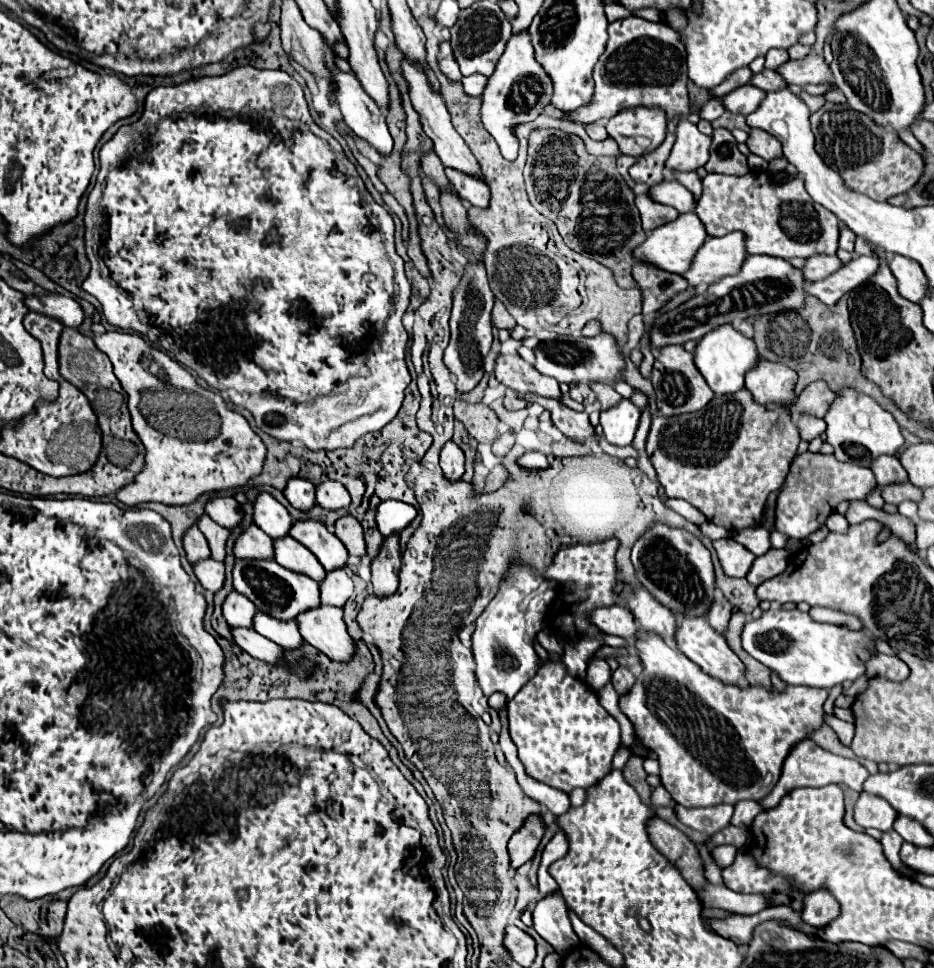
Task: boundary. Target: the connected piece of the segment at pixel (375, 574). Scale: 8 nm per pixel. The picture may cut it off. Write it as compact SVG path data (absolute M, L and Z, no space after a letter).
M398 536L384 538L378 556L372 560L372 586L374 594L378 596L390 596L398 590L398 572L400 572L400 548L398 548Z

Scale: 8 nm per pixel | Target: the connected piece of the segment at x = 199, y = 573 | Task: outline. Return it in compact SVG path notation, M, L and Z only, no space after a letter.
M204 558L204 560L198 560L196 564L192 564L192 568L194 568L194 574L196 574L198 582L206 590L216 592L216 590L222 588L222 584L224 584L224 562Z

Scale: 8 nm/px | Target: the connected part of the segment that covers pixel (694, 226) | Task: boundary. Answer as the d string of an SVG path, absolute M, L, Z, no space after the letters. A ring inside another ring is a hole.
M686 212L686 214L680 214L676 220L652 230L646 236L646 240L632 250L632 256L636 262L646 262L654 268L680 274L684 272L684 268L688 268L688 264L692 264L692 256L696 254L696 248L700 248L700 244L704 244L706 238L708 234L704 232L704 226L700 224L698 216L694 212Z

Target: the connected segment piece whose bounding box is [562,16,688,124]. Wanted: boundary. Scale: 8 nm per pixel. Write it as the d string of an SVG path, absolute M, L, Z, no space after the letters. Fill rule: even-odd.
M636 16L610 24L610 38L594 68L594 96L588 106L562 114L562 120L592 124L634 106L660 106L668 118L688 112L688 70L684 68L684 44L666 22L648 22Z

